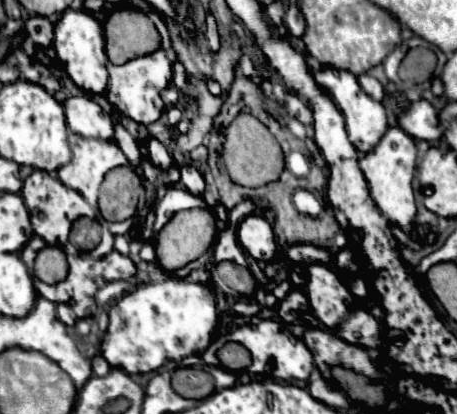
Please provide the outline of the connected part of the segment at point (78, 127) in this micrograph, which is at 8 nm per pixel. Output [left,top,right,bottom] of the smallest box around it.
[63,97,113,139]

